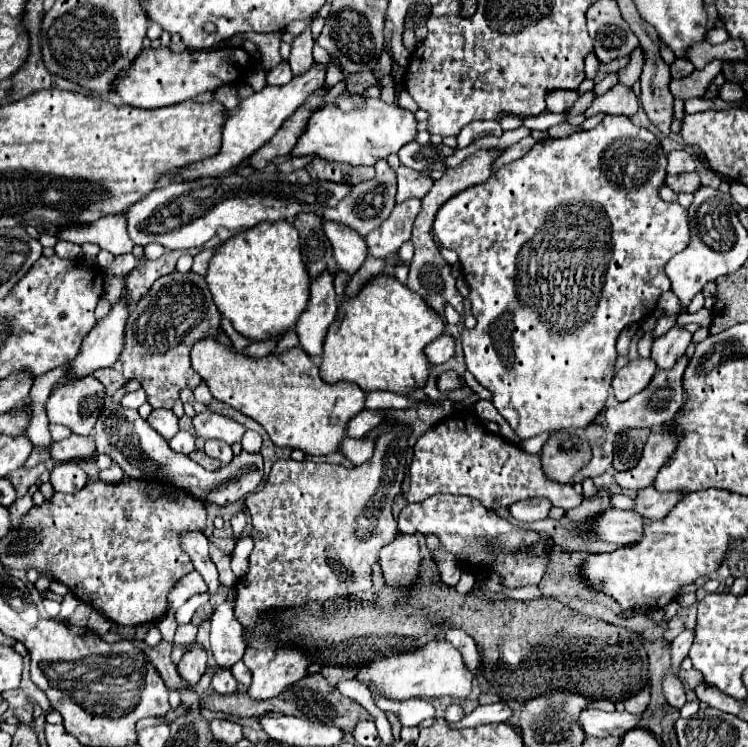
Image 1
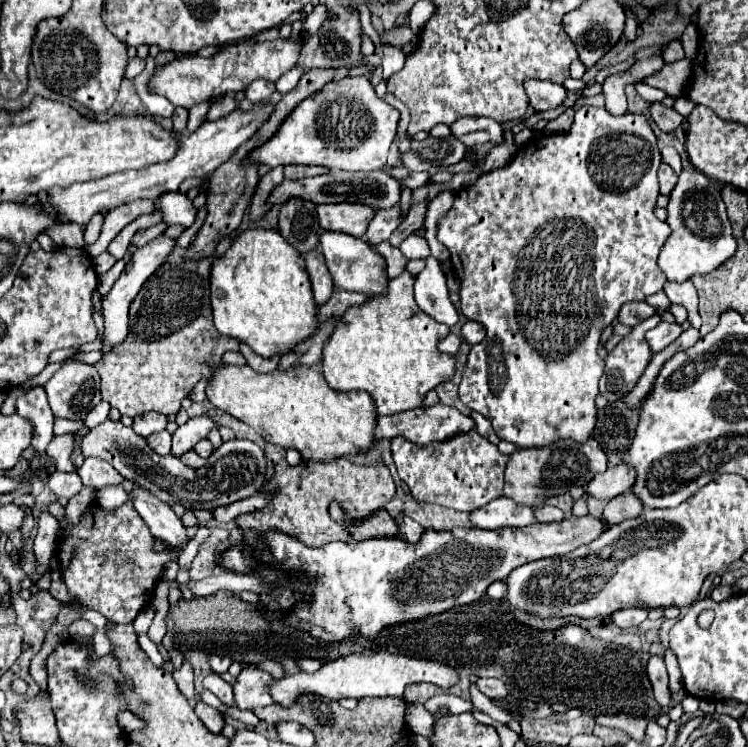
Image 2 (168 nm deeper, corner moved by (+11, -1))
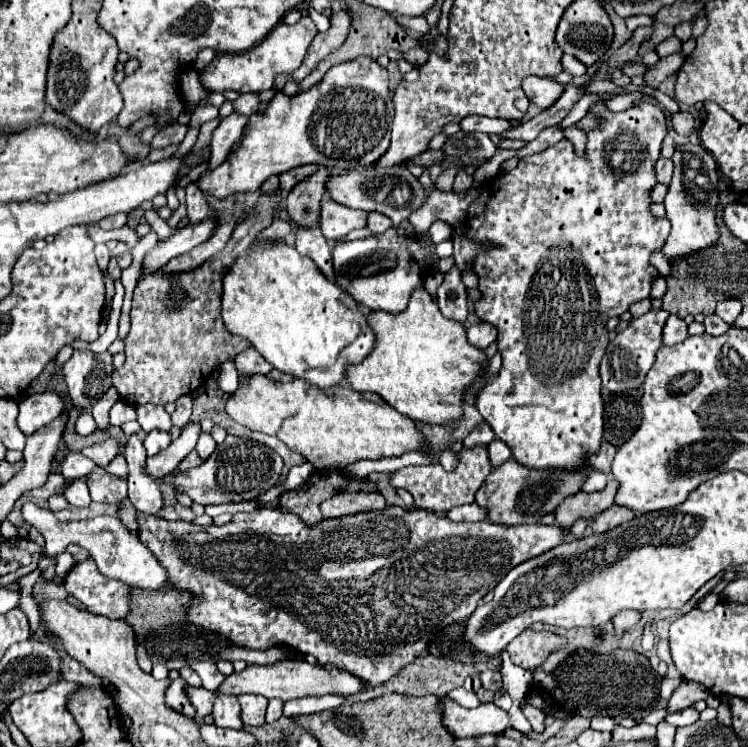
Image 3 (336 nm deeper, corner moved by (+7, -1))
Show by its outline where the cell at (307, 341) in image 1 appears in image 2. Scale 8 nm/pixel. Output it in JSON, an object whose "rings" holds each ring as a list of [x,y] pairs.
{"rings":[[[319,249],[307,253],[305,263],[307,263],[307,273],[309,273],[309,279],[311,279],[315,303],[319,307],[323,307],[329,301],[329,297],[333,295],[333,281],[329,277],[329,269],[323,261],[323,253]]]}

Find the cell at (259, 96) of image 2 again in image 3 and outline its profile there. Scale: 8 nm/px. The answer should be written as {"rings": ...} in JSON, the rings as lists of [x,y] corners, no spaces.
{"rings":[[[249,93],[249,95],[239,95],[239,99],[233,101],[233,111],[241,113],[241,115],[253,115],[259,109],[259,97],[257,93]]]}

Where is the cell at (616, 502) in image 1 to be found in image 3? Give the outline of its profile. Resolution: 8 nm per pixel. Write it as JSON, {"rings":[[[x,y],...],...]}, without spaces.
{"rings":[[[477,445],[473,449],[463,449],[461,451],[459,465],[451,473],[447,473],[441,465],[403,467],[403,469],[397,469],[397,471],[389,473],[387,479],[389,479],[391,485],[407,489],[413,495],[417,509],[435,511],[435,513],[447,513],[451,507],[473,503],[477,489],[483,485],[483,481],[485,481],[485,477],[489,475],[491,469],[493,467],[491,467],[491,463],[487,459],[487,447],[485,445]]]}

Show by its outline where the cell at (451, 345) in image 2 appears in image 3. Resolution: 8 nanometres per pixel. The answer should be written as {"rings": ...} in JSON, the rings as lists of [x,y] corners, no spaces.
{"rings":[[[481,323],[481,325],[471,325],[467,329],[467,339],[471,345],[487,349],[495,339],[497,339],[497,329],[489,323]]]}

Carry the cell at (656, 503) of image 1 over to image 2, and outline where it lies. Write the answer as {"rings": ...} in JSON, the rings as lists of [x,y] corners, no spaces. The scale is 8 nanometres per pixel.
{"rings":[[[625,491],[617,497],[613,497],[607,505],[605,505],[605,511],[603,511],[603,521],[609,523],[609,525],[617,525],[625,519],[633,519],[633,517],[639,517],[639,513],[643,511],[645,507],[641,505],[641,501],[637,501],[637,497],[633,497],[633,491]]]}

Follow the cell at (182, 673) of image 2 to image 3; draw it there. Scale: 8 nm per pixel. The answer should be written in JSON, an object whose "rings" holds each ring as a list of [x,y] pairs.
{"rings":[[[181,677],[175,679],[175,681],[169,685],[167,693],[165,693],[165,701],[167,701],[167,705],[169,705],[171,709],[177,709],[177,713],[195,719],[195,709],[193,709],[193,705],[189,703],[189,699],[187,699],[187,695],[185,695],[183,689],[185,689],[185,681],[183,681]]]}

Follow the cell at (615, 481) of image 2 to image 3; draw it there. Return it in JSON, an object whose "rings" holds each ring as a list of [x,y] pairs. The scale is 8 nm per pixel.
{"rings":[[[611,479],[603,491],[597,491],[597,493],[579,491],[579,493],[567,497],[555,509],[557,525],[561,525],[561,529],[571,529],[571,525],[577,519],[591,519],[591,517],[603,513],[605,509],[609,509],[613,505],[613,497],[617,493],[617,487],[619,487],[617,481]]]}

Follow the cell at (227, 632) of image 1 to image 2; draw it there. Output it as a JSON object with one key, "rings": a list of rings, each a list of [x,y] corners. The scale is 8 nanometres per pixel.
{"rings":[[[209,655],[209,665],[215,673],[225,673],[231,665],[229,657],[219,657],[219,655]]]}

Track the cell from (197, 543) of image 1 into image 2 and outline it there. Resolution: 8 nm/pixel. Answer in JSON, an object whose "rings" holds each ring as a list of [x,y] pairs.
{"rings":[[[133,487],[129,491],[129,497],[133,499],[135,509],[143,517],[143,521],[149,525],[153,537],[161,539],[167,547],[187,547],[187,529],[167,503],[159,501],[141,487]]]}

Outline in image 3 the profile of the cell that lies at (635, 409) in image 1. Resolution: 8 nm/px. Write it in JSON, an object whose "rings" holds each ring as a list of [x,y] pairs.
{"rings":[[[715,313],[713,315],[707,315],[705,321],[703,321],[703,325],[705,325],[705,333],[709,333],[709,335],[723,335],[723,333],[729,331],[729,323],[725,323]]]}

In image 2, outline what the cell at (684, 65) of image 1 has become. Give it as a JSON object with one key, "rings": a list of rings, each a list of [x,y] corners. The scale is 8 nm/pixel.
{"rings":[[[671,41],[669,45],[667,45],[667,49],[663,51],[663,61],[665,61],[665,65],[671,65],[673,61],[681,61],[685,55],[683,55],[683,47],[681,47],[681,43],[679,41]]]}

